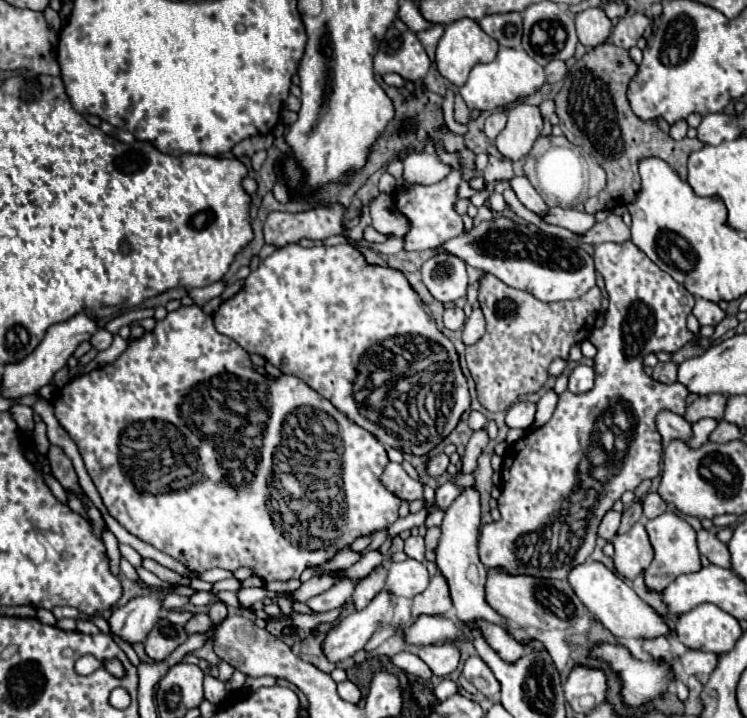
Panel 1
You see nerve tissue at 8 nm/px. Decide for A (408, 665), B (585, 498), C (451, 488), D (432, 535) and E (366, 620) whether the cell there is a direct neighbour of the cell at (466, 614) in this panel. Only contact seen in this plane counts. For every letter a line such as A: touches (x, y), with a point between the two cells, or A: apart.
A: apart
B: touches (478, 549)
C: touches (455, 499)
D: touches (438, 543)
E: apart

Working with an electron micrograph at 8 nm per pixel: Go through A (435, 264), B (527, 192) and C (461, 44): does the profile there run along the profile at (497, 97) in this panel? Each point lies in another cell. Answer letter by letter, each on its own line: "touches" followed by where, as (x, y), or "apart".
A: apart
B: apart
C: touches (479, 63)

